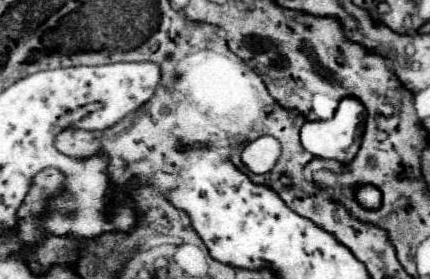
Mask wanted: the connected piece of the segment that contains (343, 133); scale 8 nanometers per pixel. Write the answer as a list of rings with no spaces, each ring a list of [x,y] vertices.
[[[341,99],[339,101],[339,107],[333,115],[333,119],[329,121],[307,121],[303,127],[301,127],[301,145],[315,157],[321,157],[321,159],[331,159],[331,161],[337,161],[341,163],[343,167],[347,167],[357,151],[359,151],[359,145],[361,145],[361,135],[363,135],[363,121],[365,121],[365,107],[361,105],[361,101],[357,99]]]

